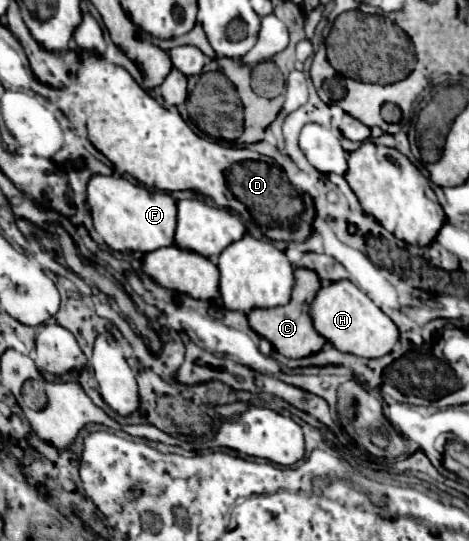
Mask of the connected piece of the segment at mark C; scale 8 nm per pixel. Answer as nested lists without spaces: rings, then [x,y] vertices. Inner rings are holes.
[[[295,268],[295,286],[293,286],[293,296],[287,306],[275,306],[267,310],[251,310],[247,314],[249,326],[263,338],[267,338],[277,352],[281,352],[287,358],[305,358],[309,354],[319,352],[327,340],[315,330],[313,320],[311,320],[311,304],[321,290],[321,280],[317,272],[309,268]]]

